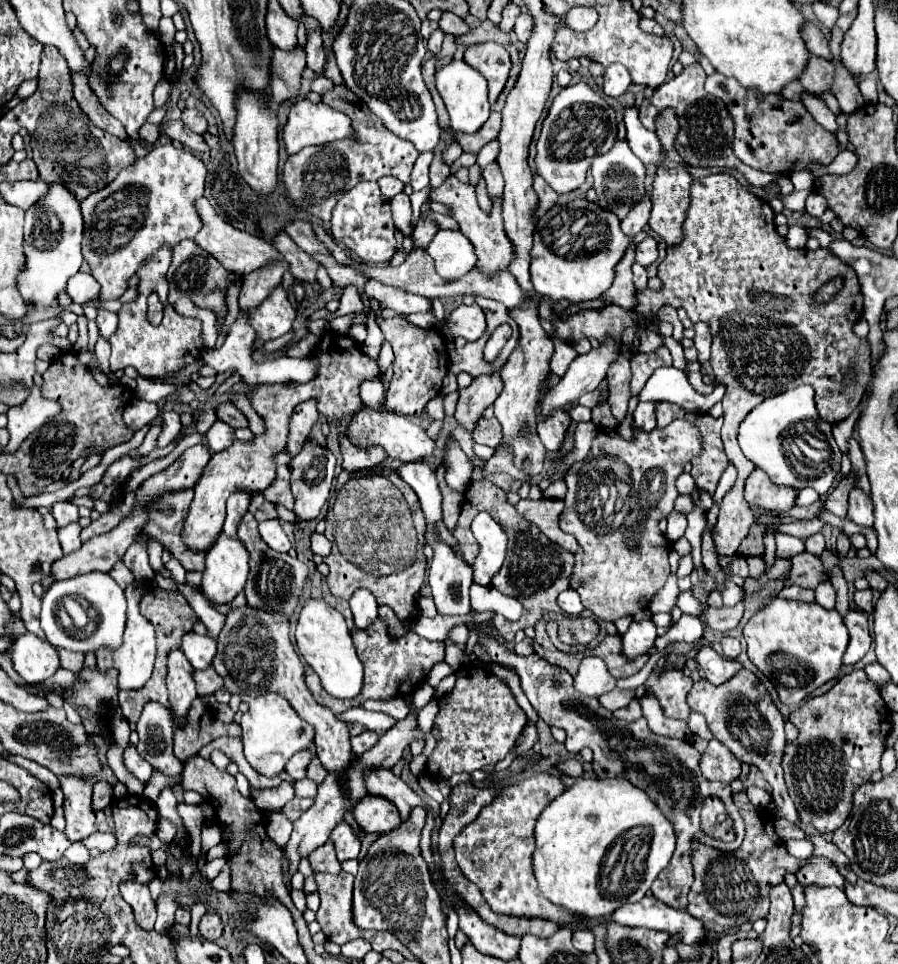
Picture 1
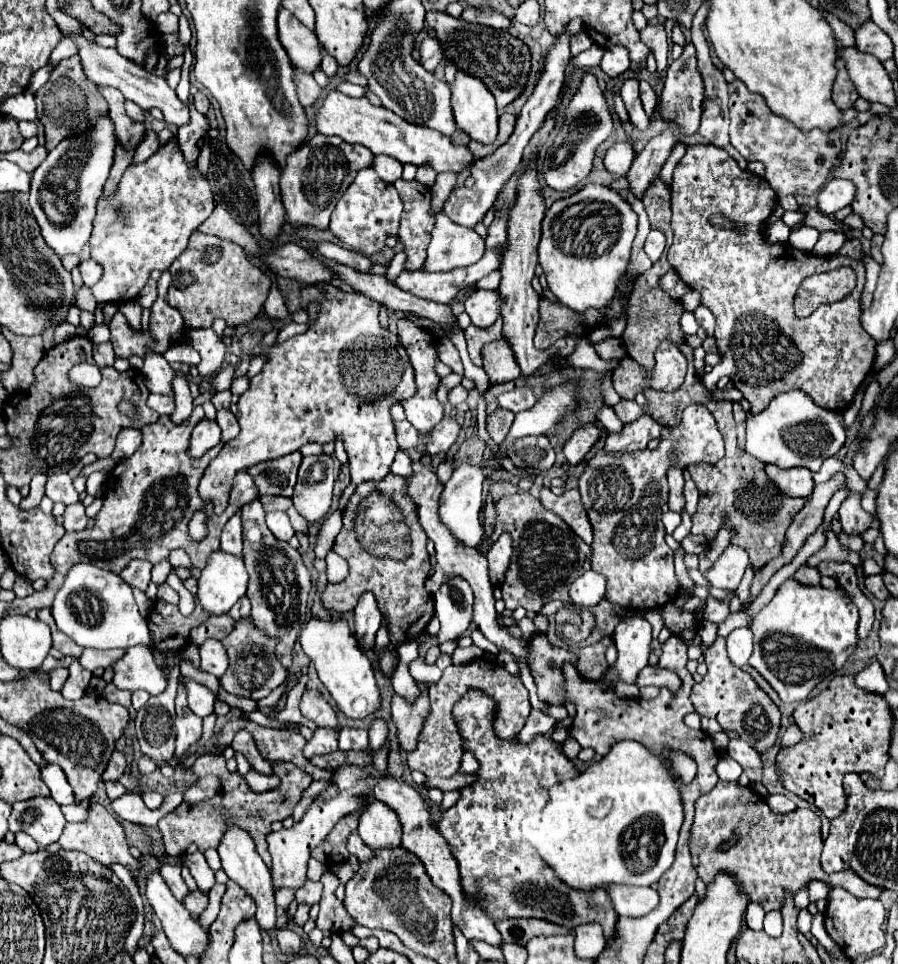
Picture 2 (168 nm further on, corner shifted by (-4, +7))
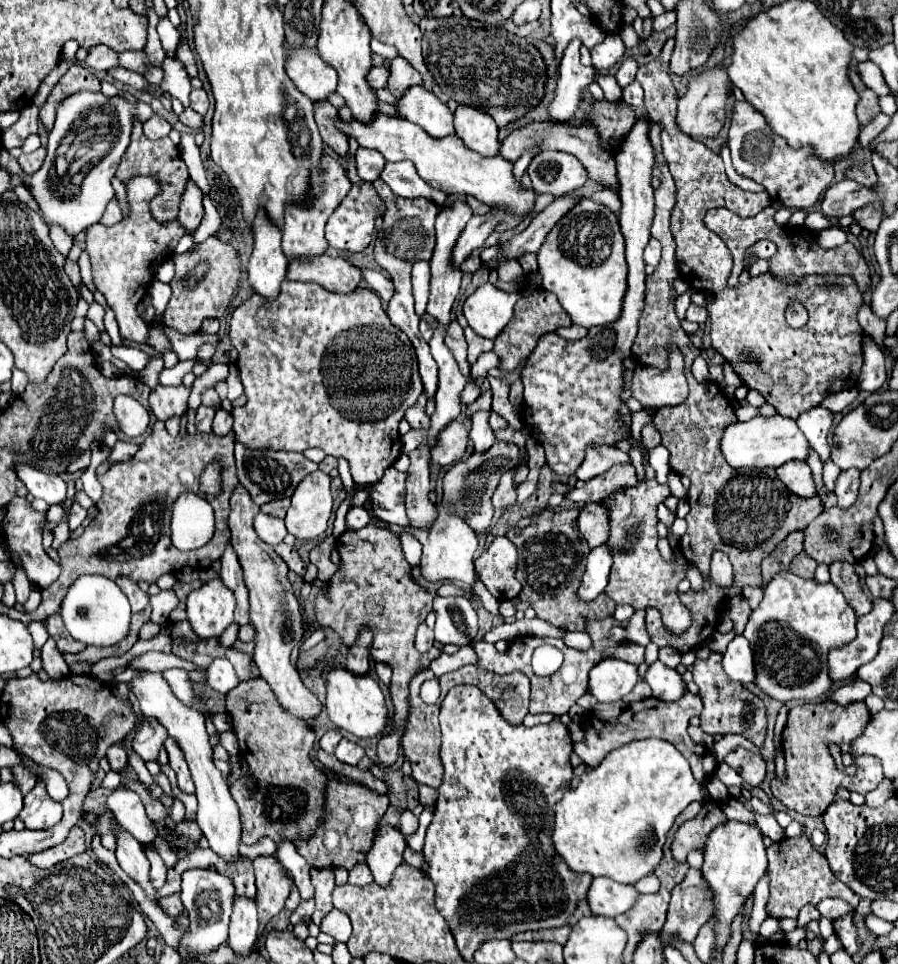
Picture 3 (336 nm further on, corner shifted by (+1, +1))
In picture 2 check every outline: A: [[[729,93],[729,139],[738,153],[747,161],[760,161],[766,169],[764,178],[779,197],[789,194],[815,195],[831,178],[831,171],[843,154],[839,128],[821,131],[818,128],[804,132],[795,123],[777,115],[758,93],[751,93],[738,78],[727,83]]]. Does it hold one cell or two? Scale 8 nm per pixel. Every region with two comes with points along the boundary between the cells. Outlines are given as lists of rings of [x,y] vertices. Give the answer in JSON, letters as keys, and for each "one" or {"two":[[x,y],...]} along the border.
{"A":"one"}

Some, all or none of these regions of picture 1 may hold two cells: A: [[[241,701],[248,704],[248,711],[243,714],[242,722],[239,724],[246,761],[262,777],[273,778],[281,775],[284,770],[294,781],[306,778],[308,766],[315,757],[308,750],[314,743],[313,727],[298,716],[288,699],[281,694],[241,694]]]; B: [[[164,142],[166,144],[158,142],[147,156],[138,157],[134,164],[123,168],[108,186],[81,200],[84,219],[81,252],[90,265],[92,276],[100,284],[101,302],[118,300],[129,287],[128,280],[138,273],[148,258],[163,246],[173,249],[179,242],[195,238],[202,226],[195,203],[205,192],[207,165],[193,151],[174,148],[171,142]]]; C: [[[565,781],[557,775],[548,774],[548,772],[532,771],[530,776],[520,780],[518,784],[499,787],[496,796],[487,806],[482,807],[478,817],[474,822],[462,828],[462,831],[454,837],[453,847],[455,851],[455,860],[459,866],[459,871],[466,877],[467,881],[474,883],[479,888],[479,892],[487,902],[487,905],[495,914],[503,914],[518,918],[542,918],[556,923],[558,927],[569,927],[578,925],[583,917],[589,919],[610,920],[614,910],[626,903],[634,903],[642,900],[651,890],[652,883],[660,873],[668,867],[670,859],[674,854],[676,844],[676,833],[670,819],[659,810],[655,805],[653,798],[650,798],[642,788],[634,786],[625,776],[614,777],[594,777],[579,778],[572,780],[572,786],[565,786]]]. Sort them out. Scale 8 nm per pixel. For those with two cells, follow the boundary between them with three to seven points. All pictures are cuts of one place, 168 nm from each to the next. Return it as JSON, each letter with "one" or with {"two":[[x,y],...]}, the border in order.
{"A":{"two":[[307,749],[299,749],[294,753],[287,760],[284,769]]},"B":"one","C":{"two":[[567,787],[541,810],[533,825],[531,866],[537,886],[547,899],[583,916]]}}

